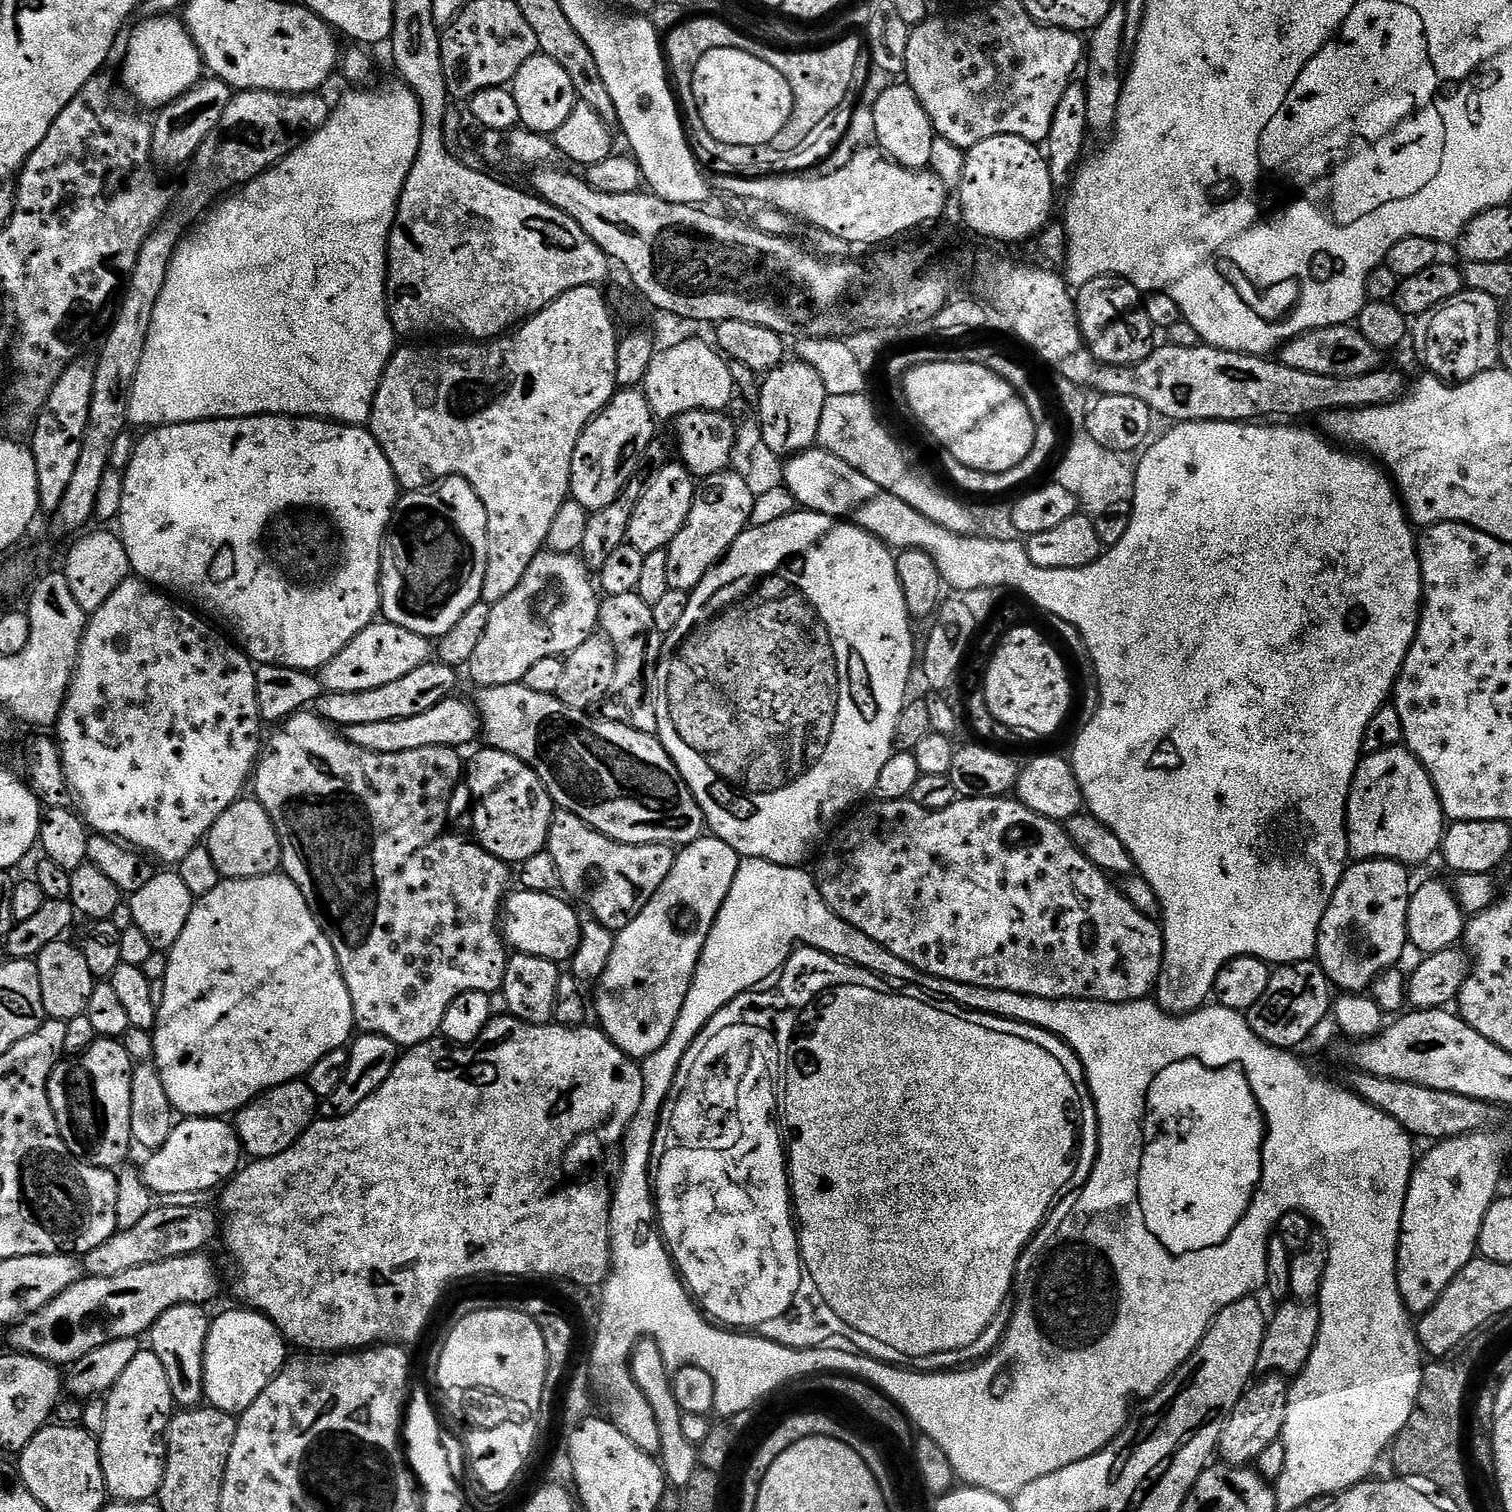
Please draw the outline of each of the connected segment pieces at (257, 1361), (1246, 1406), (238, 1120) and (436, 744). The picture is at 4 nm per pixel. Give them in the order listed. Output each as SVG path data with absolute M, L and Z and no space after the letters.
M255 1311L224 1312L208 1326L204 1347L204 1400L223 1412L247 1410L289 1359L289 1345L267 1316Z
M1264 1374L1244 1391L1238 1406L1234 1406L1224 1421L1218 1445L1218 1456L1223 1463L1229 1466L1251 1465L1251 1460L1258 1459L1275 1440L1277 1443L1283 1437L1289 1387L1289 1381L1283 1375Z
M291 1080L277 1088L271 1088L263 1096L257 1096L251 1104L241 1108L234 1116L234 1127L236 1135L240 1137L240 1146L249 1157L257 1160L265 1160L271 1156L282 1154L290 1146L294 1146L297 1138L305 1132L313 1120L318 1116L318 1098L310 1090L310 1086L303 1080Z
M449 698L438 702L431 710L422 714L414 714L414 718L402 718L390 722L366 722L366 726L358 729L358 743L362 750L370 750L378 754L402 754L406 750L419 748L455 748L463 749L463 744L471 742L482 732L480 713L471 703Z

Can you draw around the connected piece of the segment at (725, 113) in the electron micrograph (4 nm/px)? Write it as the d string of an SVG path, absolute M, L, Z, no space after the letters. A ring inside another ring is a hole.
M710 50L694 70L694 102L703 131L730 146L771 144L794 111L786 78L762 58L742 50Z

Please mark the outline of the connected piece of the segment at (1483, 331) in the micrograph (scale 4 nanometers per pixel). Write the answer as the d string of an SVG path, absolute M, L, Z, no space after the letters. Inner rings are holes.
M1465 290L1415 317L1410 328L1410 344L1416 347L1427 371L1445 382L1463 382L1501 363L1501 305L1490 294Z

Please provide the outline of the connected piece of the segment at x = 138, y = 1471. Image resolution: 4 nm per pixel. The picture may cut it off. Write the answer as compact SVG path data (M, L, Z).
M138 1350L134 1358L130 1358L130 1366L122 1370L114 1386L106 1393L104 1428L98 1433L104 1487L109 1497L120 1502L148 1502L159 1497L166 1459L165 1436L173 1412L174 1401L170 1394L170 1381L166 1379L166 1370L162 1362L158 1362L152 1351Z

